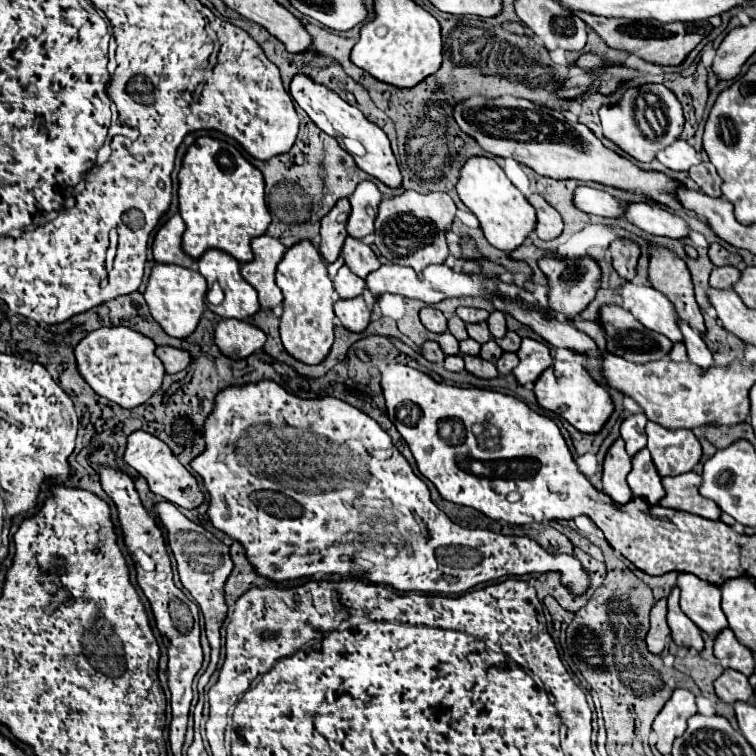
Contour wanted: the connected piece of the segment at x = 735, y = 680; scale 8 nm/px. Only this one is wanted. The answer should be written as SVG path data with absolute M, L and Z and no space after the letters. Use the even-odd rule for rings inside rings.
M724 670L714 680L714 692L726 704L750 702L752 696L754 696L754 690L748 684L748 678L740 672L736 672L736 670Z

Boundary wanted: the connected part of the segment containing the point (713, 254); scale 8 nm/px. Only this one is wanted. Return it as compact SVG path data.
M710 244L708 248L708 258L712 260L714 266L724 266L724 264L730 264L730 266L738 266L742 262L742 258L738 254L732 254L728 250L724 250L720 244Z

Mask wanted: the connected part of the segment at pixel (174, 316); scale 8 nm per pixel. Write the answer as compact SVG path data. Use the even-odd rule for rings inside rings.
M156 264L152 268L150 278L148 278L144 298L146 298L146 304L150 308L152 318L162 326L162 330L168 336L188 338L196 330L196 326L202 318L202 312L206 308L206 302L204 302L204 298L206 298L206 280L200 272L192 272L192 270L182 268L182 266Z

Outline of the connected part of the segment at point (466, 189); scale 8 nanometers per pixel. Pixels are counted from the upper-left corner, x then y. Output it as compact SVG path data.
M480 156L468 158L466 166L462 166L460 170L460 180L456 184L456 190L458 190L460 200L480 220L482 232L494 248L502 252L514 252L534 232L536 228L534 208L524 198L524 194L516 186L512 186L504 170L494 160L480 158Z

